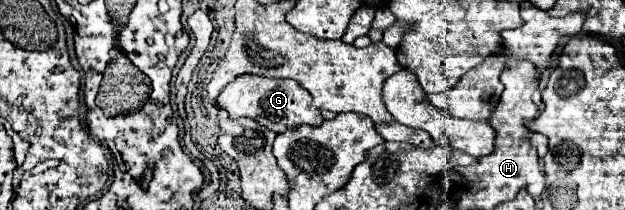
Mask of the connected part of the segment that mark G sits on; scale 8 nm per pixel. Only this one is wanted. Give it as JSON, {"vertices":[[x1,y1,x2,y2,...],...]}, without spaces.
{"vertices":[[240,75,236,77,228,87,224,87,216,99,218,107,224,109,230,117,240,119,240,117,250,117,264,127,272,127,274,133,284,133,288,129,300,127,300,125,312,125,318,127,322,125,322,115,314,107,320,105,318,99,314,99,306,89,302,89,296,81,292,79,266,79,258,75]]}

